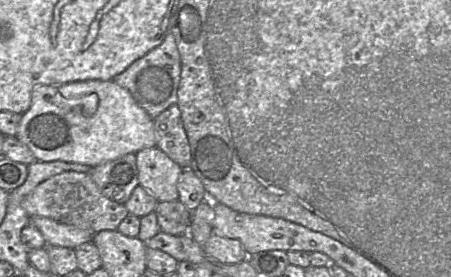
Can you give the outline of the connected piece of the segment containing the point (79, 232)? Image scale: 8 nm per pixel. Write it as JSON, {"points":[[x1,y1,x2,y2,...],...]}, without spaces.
{"points":[[31,217,28,225,33,225,42,233,47,245,73,249,83,243,92,241,95,234,47,217]]}

